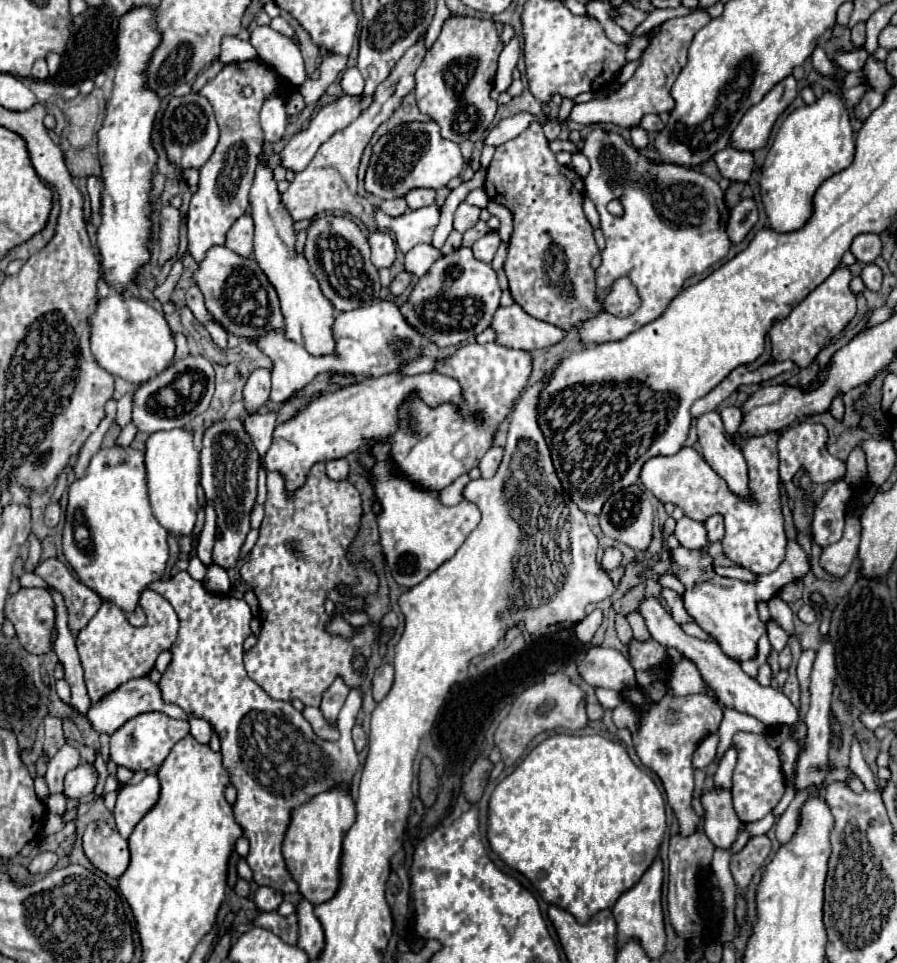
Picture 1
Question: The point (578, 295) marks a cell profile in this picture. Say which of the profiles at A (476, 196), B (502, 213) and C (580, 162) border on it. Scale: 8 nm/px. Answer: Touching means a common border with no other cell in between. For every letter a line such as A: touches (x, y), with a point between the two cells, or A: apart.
A: touches (486, 193)
B: touches (510, 211)
C: touches (576, 172)

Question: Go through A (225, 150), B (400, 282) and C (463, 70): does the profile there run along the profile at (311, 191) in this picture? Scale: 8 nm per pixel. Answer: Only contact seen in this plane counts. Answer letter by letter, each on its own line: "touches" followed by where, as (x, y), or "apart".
A: apart
B: apart
C: touches (417, 69)

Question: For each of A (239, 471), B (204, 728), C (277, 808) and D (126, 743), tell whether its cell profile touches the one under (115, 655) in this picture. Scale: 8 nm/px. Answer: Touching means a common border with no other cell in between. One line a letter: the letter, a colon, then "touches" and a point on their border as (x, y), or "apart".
A: apart
B: apart
C: touches (174, 611)
D: apart

